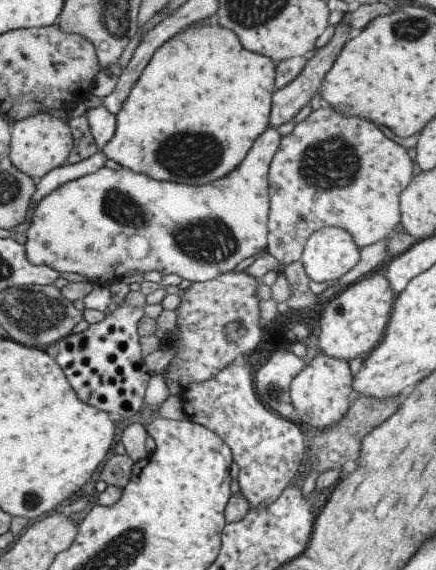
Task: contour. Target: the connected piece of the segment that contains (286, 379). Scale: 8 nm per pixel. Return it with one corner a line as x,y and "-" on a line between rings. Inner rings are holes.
276,349
264,365
252,373
254,377
254,391
268,409
286,417
288,421
296,423
298,415
290,399
290,381
304,369
304,361
290,351

